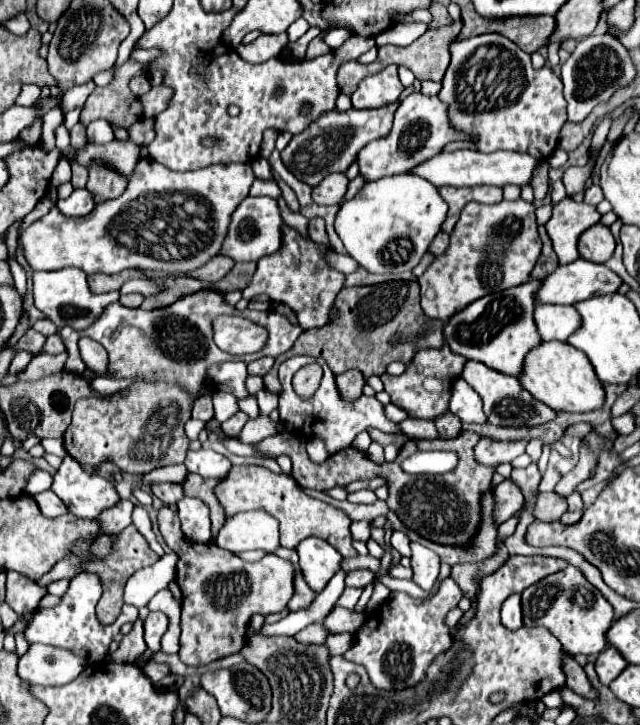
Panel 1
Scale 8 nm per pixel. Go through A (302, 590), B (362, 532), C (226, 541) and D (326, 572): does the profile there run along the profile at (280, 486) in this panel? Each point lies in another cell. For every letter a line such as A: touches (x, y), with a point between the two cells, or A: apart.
A: apart
B: touches (350, 531)
C: touches (264, 512)
D: touches (325, 541)

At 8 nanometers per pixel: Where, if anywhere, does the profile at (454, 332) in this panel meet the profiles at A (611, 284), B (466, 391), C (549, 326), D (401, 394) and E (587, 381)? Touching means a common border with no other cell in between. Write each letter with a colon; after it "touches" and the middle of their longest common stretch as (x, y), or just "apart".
A: touches (536, 293)
B: apart
C: touches (535, 322)
D: touches (455, 351)
E: touches (527, 356)

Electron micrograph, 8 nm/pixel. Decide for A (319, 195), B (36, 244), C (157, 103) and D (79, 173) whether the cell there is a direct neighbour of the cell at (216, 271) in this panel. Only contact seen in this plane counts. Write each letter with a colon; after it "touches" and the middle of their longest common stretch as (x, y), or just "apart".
A: apart
B: touches (204, 263)
C: apart
D: apart

